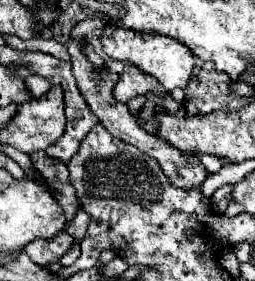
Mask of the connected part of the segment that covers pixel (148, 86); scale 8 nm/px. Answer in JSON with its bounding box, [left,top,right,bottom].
[113,64,167,104]

